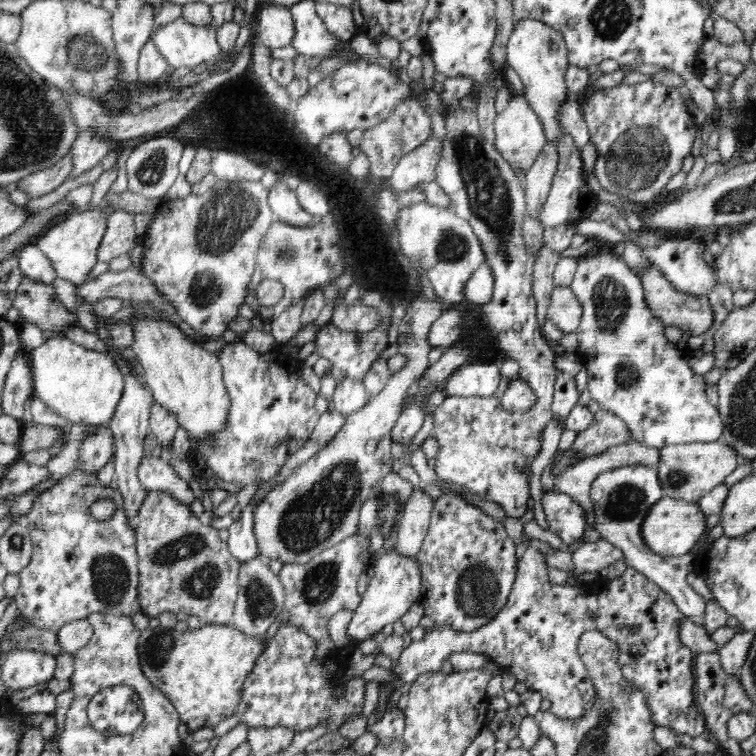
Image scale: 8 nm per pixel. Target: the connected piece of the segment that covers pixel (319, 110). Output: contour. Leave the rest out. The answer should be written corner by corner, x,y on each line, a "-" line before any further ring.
360,60
346,63
322,82
312,86
308,94
295,104
296,129
306,136
307,144
318,148
320,141
331,132
370,129
388,119
394,108
413,96
412,89
378,64

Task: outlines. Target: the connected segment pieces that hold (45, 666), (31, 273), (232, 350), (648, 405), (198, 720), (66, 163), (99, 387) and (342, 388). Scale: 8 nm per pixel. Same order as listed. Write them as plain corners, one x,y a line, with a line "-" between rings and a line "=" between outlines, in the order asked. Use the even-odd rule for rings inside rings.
14,650
4,657
1,680
10,690
30,688
50,680
56,671
57,658
38,651
=
25,245
17,254
20,272
32,281
52,284
57,277
50,259
36,245
=
242,339
226,344
219,354
222,376
226,391
230,395
230,412
226,428
216,436
206,436
202,440
190,439
191,450
194,454
204,456
215,477
224,482
234,483
240,488
254,482
267,482
277,475
286,458
294,454
311,435
313,428
321,415
316,411
316,392
302,378
301,362
293,355
279,347
259,353
248,347
=
617,243
613,250
613,254
597,254
596,256
590,256
590,258
584,258
582,261
578,261
578,268
576,274
574,274
573,281
571,282
571,289
576,299
580,301
583,310
583,319
580,327
575,330
577,334
578,347
576,352
582,360
582,364
586,368
587,372
587,389
590,392
590,397
596,400
602,409
608,409
608,411
614,413
618,418
622,419
631,432
630,440
642,443
649,447
657,449
662,448
668,444
688,444
688,443
707,443
716,442
723,433
722,417
720,417
720,411
718,407
714,407
706,397
706,381
702,375
694,372
690,365
687,363
687,357
682,353
683,350
677,349
677,345
668,341
664,337
664,324
656,316
652,315
652,311
646,304
644,299
644,287
642,287
642,279
636,275
636,271
630,268
630,265
624,261
622,255
625,249
624,243
=
204,623
197,629
182,632
165,629
159,625
147,626
138,640
138,657
144,675
156,688
160,689
176,707
180,720
188,727
190,734
200,728
214,728
222,720
236,714
243,695
243,684
248,674
256,667
259,657
268,647
266,635
252,637
236,627
=
72,150
68,151
52,168
46,168
21,179
18,189
31,198
44,196
57,189
74,171
=
66,336
56,337
46,339
31,352
31,369
34,396
42,399
50,409
68,420
70,425
78,423
105,426
112,420
112,414
116,412
116,406
118,406
122,390
124,390
124,377
110,354
84,348
=
344,377
337,382
335,393
331,399
334,401
334,410
338,412
341,419
344,419
344,416
352,414
368,403
370,396
367,395
362,382

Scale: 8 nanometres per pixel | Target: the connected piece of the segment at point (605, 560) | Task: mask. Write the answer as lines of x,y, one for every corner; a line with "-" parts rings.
603,539
598,542
584,543
572,554
575,576
582,575
584,572
599,573
625,558
620,548

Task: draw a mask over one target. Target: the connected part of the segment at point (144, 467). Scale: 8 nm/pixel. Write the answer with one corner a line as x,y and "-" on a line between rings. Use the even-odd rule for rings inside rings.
144,454
138,466
138,480
147,491
164,491
172,494
182,504
190,506
194,502
194,487
184,481
170,463
158,457

